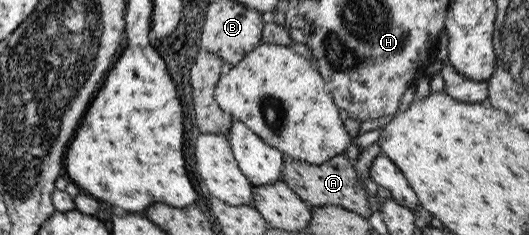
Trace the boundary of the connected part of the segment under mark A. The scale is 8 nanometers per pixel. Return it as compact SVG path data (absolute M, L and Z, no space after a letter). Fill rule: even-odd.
M337 154L319 165L313 165L298 159L284 159L281 180L287 187L290 187L290 190L294 191L294 194L298 195L298 198L301 198L309 206L336 205L367 219L370 216L367 193L362 180L357 177L352 162L344 154Z

